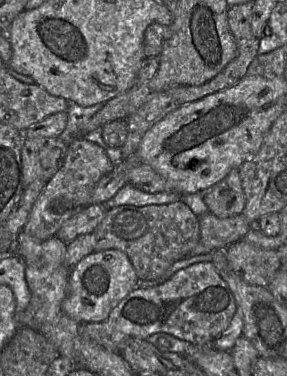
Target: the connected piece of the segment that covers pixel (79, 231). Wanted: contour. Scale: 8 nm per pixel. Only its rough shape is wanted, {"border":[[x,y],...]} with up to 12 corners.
{"border":[[91,204],[68,219],[55,236],[69,243],[91,234],[105,218]]}

